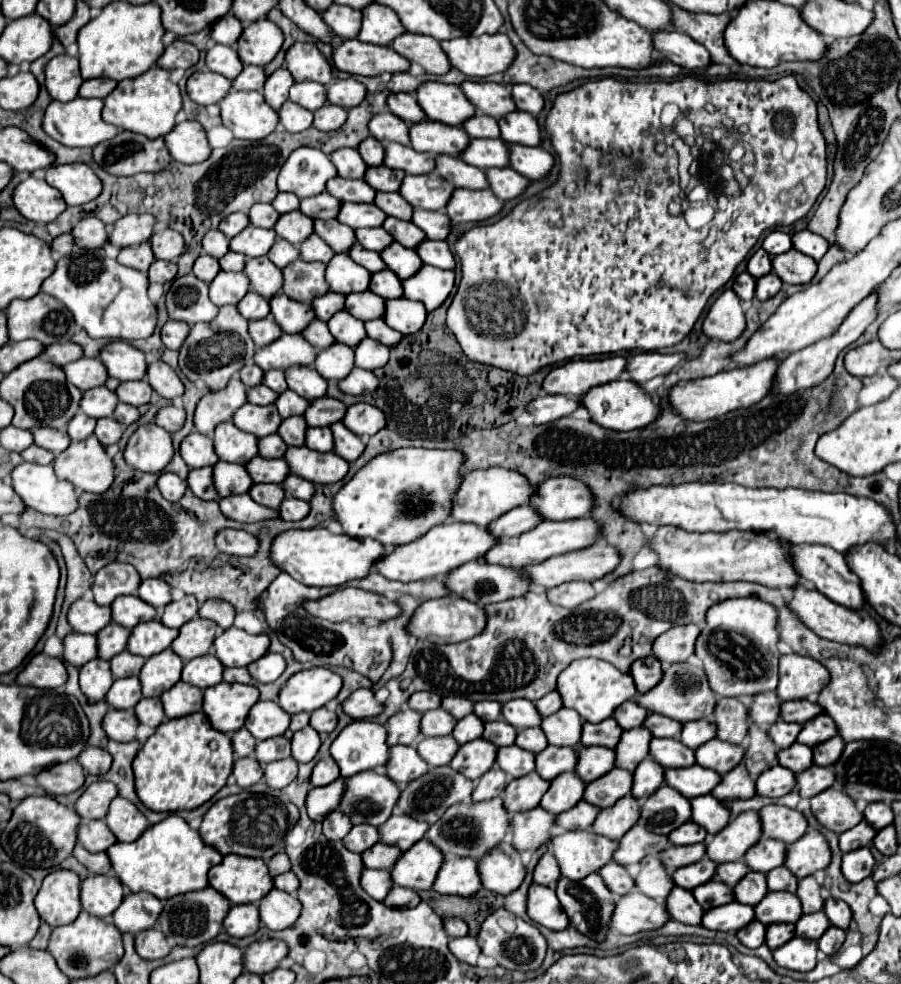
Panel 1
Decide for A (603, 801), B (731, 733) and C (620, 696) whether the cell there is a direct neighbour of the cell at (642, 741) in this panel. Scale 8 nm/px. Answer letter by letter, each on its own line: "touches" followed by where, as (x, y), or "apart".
A: touches (624, 769)
B: apart
C: apart

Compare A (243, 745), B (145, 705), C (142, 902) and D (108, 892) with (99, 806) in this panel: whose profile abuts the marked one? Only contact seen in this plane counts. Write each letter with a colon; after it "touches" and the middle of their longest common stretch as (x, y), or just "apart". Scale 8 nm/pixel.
A: apart
B: apart
C: apart
D: apart

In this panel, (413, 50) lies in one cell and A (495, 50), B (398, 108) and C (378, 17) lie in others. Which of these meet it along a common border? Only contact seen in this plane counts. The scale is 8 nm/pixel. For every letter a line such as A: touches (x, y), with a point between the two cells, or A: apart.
A: touches (445, 53)
B: apart
C: touches (396, 38)

